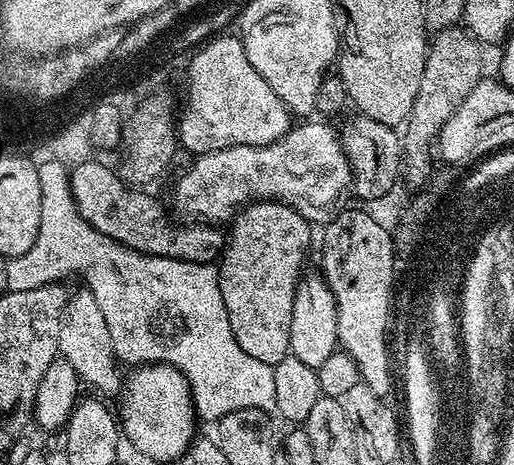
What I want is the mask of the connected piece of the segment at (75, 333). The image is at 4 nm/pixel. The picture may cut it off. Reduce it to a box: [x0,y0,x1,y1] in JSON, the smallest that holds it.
[58,289,122,387]

